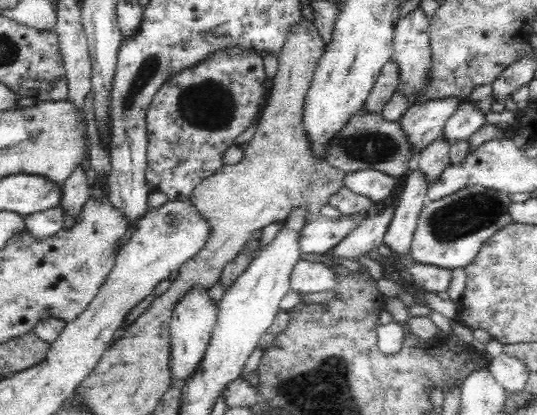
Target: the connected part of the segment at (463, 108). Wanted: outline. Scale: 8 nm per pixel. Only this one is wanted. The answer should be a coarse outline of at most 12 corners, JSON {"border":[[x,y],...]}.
{"border":[[461,102],[445,121],[449,143],[469,139],[486,123],[477,103]]}

